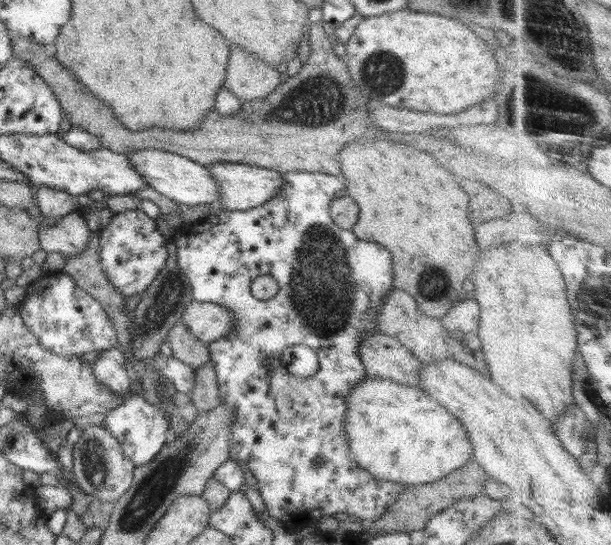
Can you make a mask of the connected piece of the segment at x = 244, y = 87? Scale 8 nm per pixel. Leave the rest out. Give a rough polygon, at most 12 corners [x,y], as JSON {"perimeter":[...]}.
{"perimeter":[[234,43],[225,89],[240,101],[270,97],[285,76]]}

